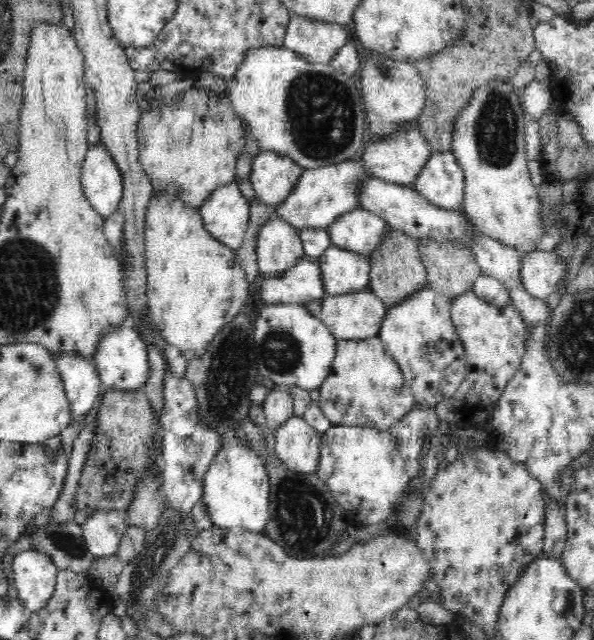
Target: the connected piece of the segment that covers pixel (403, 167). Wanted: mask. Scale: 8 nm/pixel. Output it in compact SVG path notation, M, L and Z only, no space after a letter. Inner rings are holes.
M415 118L413 124L409 124L407 129L395 132L394 135L379 139L369 136L358 156L368 173L389 183L413 185L420 169L426 164L428 157L433 152L420 132L417 121L418 118Z

